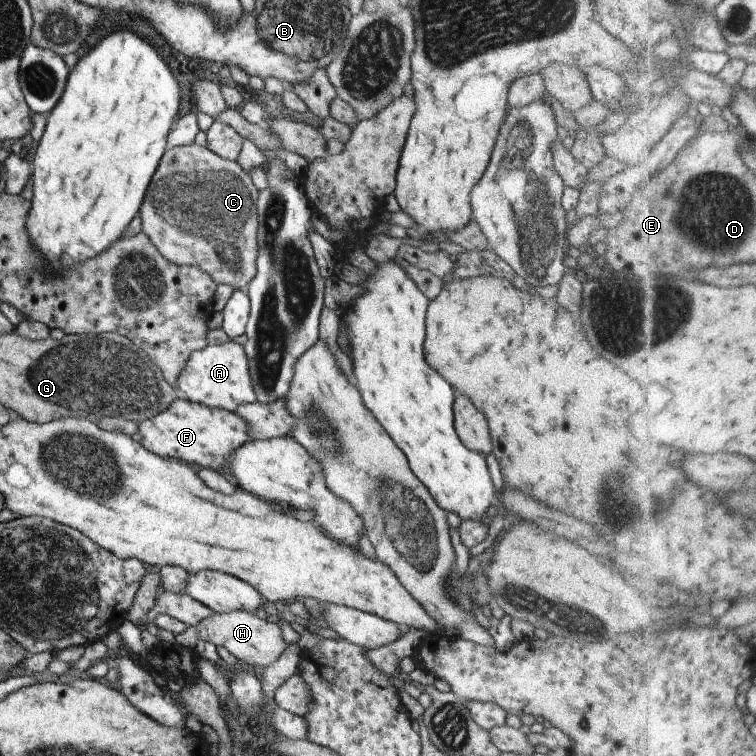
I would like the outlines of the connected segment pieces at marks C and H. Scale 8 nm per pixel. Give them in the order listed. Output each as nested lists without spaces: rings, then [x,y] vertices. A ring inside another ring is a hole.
[[[194,143],[176,145],[165,150],[145,188],[141,206],[137,210],[137,216],[141,220],[140,232],[147,236],[147,240],[168,262],[195,266],[205,272],[215,285],[227,284],[234,290],[244,291],[249,280],[255,276],[257,200],[258,190],[237,162],[220,158],[206,147]]]
[[[231,610],[231,612],[223,612],[222,614],[209,614],[207,618],[199,620],[195,626],[188,628],[175,638],[186,648],[193,648],[195,640],[203,640],[203,642],[209,642],[210,645],[221,646],[231,656],[235,656],[237,660],[251,669],[267,668],[269,664],[273,664],[281,656],[286,647],[283,636],[281,636],[281,630],[276,624],[259,620],[257,616],[247,612],[247,610]]]

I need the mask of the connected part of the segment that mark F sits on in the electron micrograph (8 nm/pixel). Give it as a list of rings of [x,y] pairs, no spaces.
[[[181,395],[166,410],[152,418],[141,420],[136,425],[137,434],[141,438],[139,444],[148,452],[161,458],[170,457],[187,465],[209,468],[224,476],[229,456],[241,444],[250,440],[247,438],[247,424],[243,424],[243,418],[239,418],[237,414],[189,402]]]

